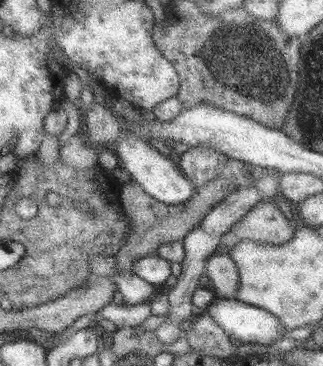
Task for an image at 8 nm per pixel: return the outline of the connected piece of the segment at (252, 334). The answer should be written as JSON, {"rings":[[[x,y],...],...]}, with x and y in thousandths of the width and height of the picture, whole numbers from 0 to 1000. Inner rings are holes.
{"rings":[[[666,811],[656,828],[632,844],[632,855],[650,858],[650,866],[706,921],[737,926],[749,940],[805,937],[805,943],[836,943],[876,921],[873,904],[879,904],[882,893],[861,877],[851,861],[799,839],[737,825],[728,817]]]}

